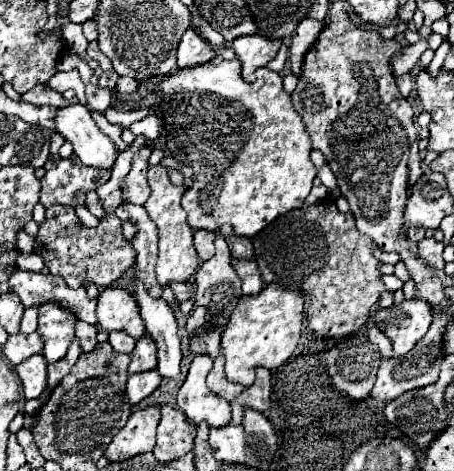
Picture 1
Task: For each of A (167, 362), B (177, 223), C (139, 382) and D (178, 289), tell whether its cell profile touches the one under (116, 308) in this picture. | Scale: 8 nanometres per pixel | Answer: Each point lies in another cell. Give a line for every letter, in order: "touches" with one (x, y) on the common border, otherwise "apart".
A: touches (139, 309)
B: apart
C: apart
D: apart

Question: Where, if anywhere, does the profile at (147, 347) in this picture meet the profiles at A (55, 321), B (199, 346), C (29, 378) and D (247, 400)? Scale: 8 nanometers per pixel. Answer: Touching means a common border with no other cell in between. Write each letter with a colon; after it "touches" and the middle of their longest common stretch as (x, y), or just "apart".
A: apart
B: apart
C: apart
D: apart

